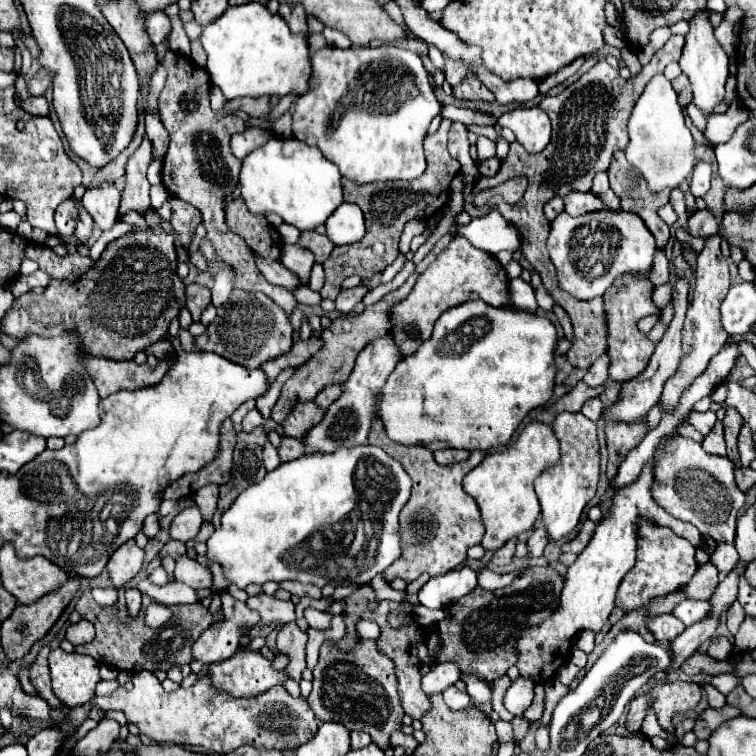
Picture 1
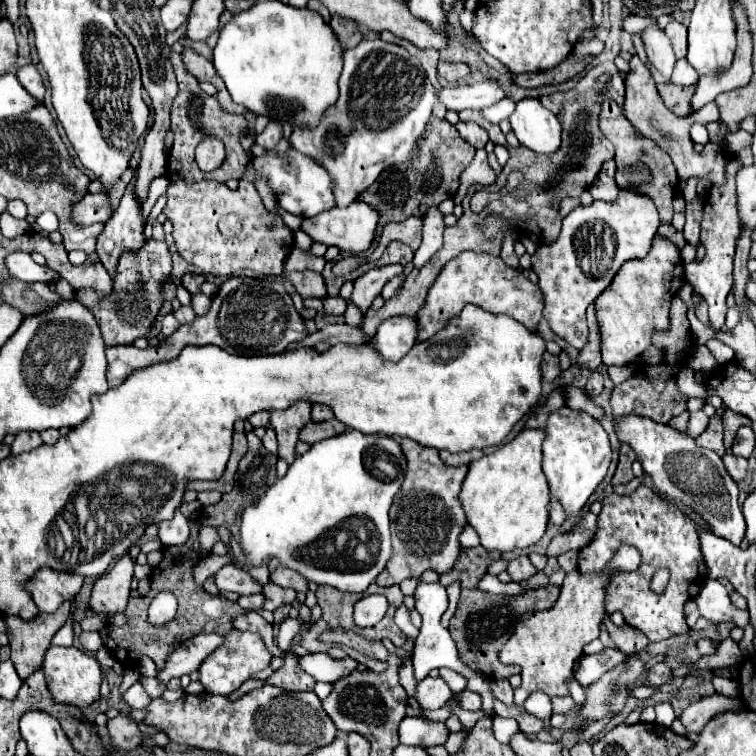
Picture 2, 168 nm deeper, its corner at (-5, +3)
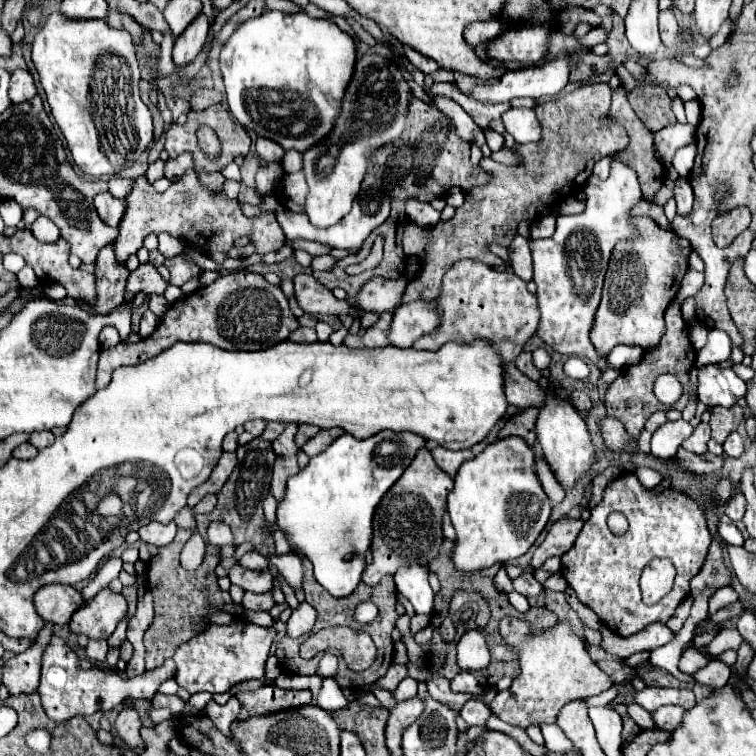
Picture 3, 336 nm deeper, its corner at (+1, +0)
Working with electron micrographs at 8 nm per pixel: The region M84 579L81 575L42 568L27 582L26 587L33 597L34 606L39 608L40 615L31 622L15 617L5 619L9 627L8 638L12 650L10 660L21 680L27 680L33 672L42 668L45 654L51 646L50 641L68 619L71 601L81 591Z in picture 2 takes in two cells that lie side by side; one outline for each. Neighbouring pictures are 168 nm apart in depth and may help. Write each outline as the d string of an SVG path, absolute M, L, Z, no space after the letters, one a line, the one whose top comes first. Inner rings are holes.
M42 568L27 582L34 606L41 613L53 614L66 601L72 601L81 591L84 577Z
M66 601L53 614L40 613L31 622L15 617L5 619L12 650L10 660L21 680L27 680L33 672L42 668L52 637L69 617L70 605L71 601Z

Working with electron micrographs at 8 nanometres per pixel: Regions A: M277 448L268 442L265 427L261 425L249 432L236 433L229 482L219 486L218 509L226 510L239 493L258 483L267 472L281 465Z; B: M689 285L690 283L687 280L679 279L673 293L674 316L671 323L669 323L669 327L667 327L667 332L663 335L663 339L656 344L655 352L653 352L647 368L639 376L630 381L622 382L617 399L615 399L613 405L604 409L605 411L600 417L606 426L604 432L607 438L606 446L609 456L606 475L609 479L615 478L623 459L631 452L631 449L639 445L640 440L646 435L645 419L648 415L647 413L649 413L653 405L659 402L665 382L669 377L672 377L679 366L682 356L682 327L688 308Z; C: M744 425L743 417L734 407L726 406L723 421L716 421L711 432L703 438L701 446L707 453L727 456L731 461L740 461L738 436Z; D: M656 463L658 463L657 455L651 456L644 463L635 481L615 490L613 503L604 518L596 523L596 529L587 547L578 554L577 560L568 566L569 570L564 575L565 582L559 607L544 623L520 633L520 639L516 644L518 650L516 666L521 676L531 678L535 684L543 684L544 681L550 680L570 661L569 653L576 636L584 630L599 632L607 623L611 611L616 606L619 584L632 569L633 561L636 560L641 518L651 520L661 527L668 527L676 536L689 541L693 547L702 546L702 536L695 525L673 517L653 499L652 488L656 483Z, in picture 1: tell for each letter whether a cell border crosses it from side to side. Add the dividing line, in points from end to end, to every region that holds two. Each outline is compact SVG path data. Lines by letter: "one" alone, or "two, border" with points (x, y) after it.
A: two, border (268, 442), (262, 447), (263, 465), (268, 471)
B: two, border (644, 420), (629, 423), (616, 422), (605, 425)
C: two, border (722, 422), (724, 439), (726, 455)
D: one

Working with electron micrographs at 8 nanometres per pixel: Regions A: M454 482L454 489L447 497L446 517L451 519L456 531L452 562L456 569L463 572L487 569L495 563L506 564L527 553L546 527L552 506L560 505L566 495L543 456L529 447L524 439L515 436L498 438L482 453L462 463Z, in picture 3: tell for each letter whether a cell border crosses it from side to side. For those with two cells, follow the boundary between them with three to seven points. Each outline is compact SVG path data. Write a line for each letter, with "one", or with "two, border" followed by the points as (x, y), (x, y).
A: two, border (536, 452), (534, 456), (535, 473), (551, 506)

